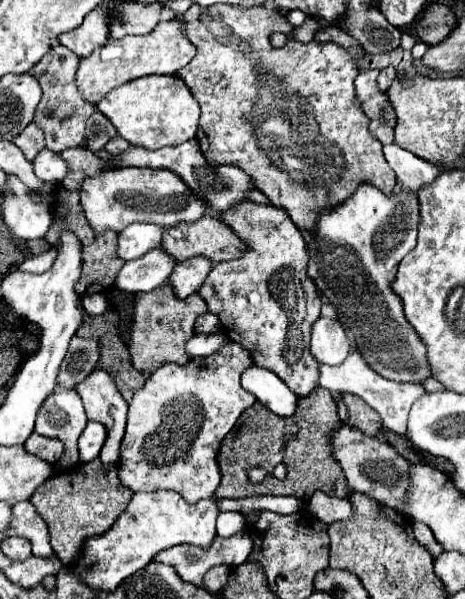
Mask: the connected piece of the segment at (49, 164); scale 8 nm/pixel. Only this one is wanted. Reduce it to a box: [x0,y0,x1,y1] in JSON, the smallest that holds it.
[32,148,68,184]

